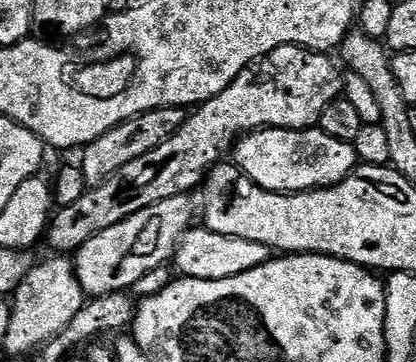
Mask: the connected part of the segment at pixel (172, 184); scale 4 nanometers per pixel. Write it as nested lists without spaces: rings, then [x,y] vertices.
[[[295,44],[280,46],[272,50],[261,60],[241,72],[236,79],[220,94],[216,94],[210,100],[193,109],[187,115],[186,121],[156,150],[128,162],[112,178],[108,178],[103,184],[95,184],[87,187],[84,198],[72,202],[72,206],[58,208],[53,213],[48,225],[48,231],[44,237],[45,243],[50,243],[55,253],[73,254],[77,252],[88,238],[96,238],[96,234],[104,234],[108,226],[116,226],[124,222],[124,218],[132,218],[140,210],[144,210],[153,204],[164,202],[168,198],[185,196],[193,193],[210,175],[210,169],[223,159],[222,156],[233,149],[240,134],[255,132],[257,128],[313,128],[317,125],[320,114],[324,114],[324,106],[328,106],[334,100],[339,99],[344,92],[344,76],[338,73],[339,65],[330,61],[331,57],[324,52],[312,52],[308,48],[297,48]]]

